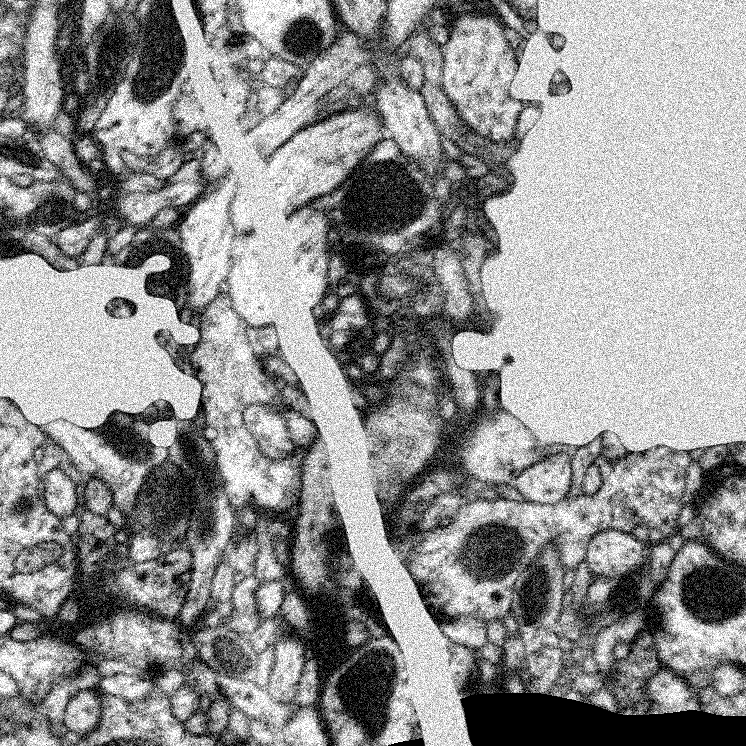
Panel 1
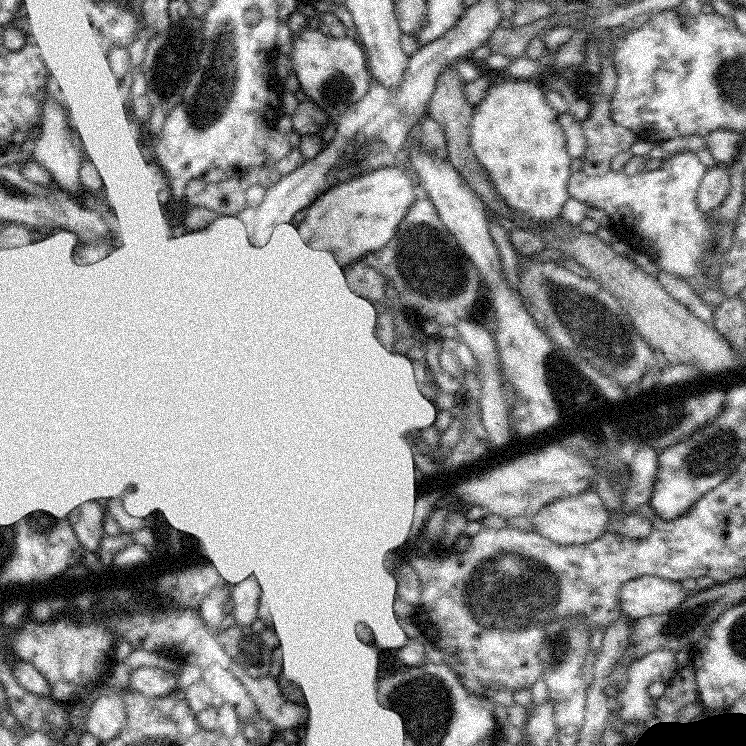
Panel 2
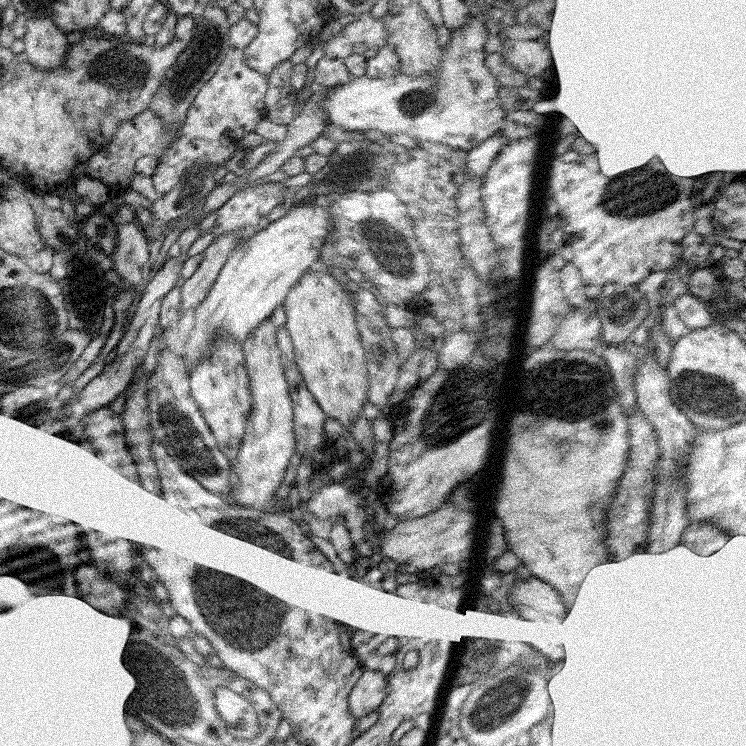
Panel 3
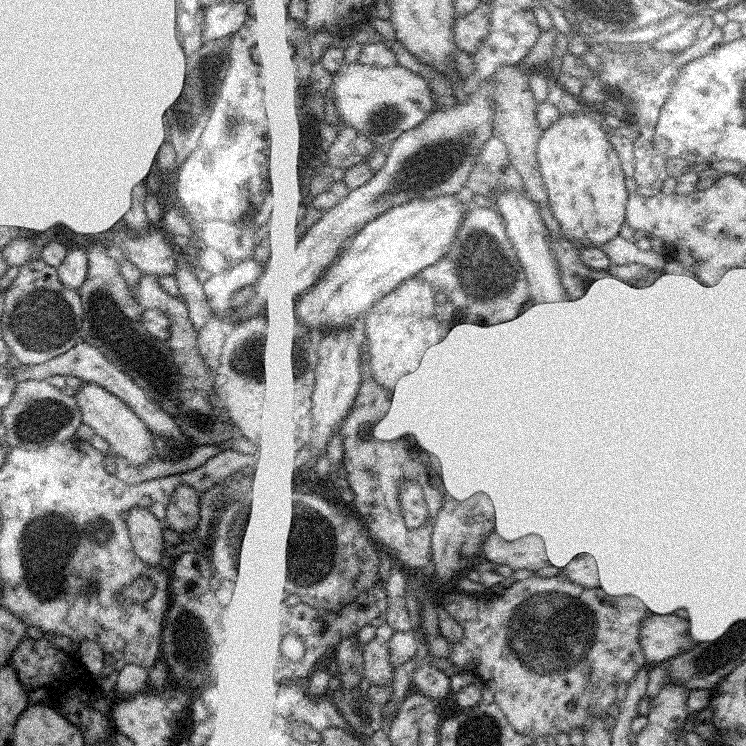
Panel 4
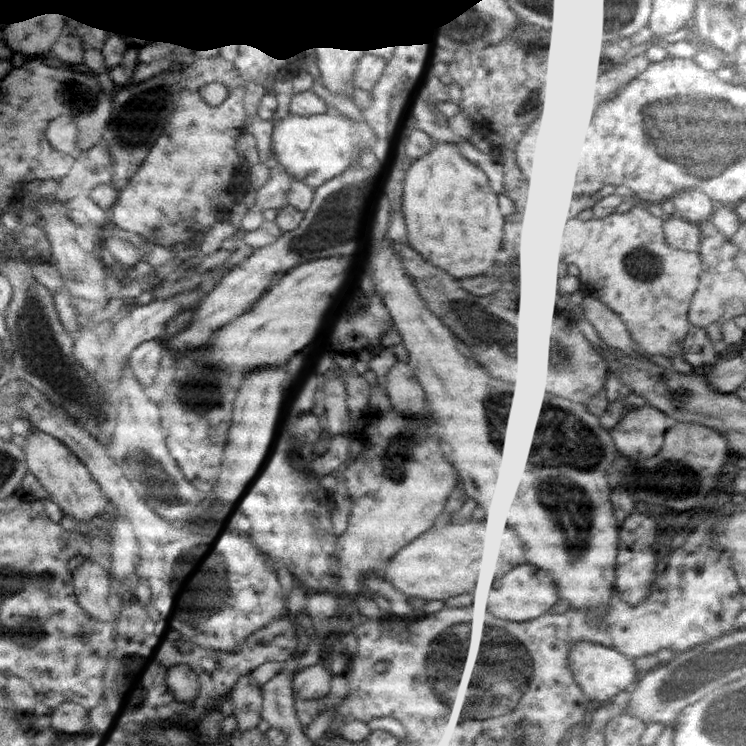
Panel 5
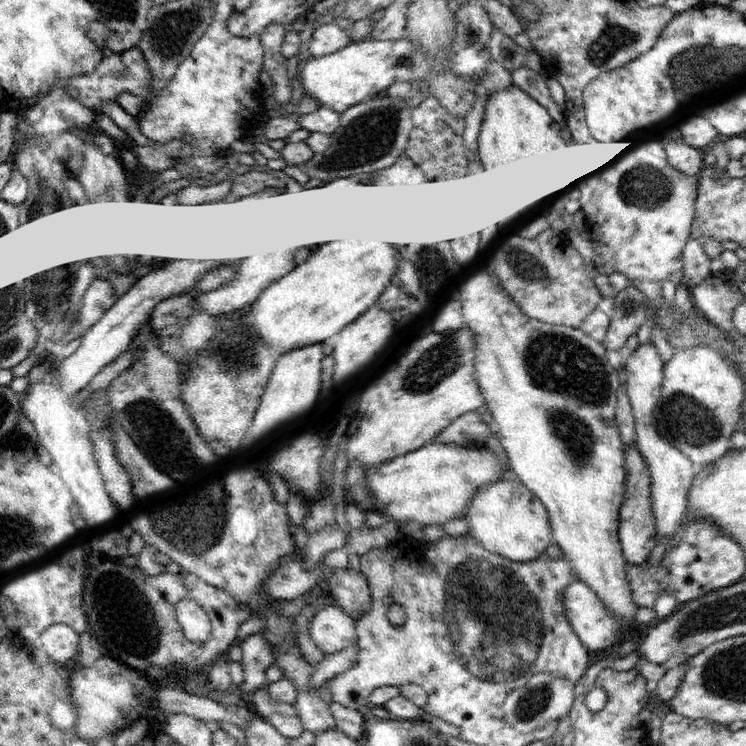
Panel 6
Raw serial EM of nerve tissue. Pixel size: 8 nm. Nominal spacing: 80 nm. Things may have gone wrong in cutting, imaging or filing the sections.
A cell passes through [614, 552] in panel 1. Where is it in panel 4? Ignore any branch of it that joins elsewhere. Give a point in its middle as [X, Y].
[664, 638]

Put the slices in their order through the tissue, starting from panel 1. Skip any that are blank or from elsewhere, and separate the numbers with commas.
1, 2, 4, 5, 6, 3

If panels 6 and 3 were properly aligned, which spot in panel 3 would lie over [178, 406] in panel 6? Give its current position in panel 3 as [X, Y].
[191, 406]

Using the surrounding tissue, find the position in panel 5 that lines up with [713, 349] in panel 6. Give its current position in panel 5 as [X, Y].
[713, 421]

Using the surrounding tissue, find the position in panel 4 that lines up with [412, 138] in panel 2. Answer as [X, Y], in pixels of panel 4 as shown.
[479, 156]

